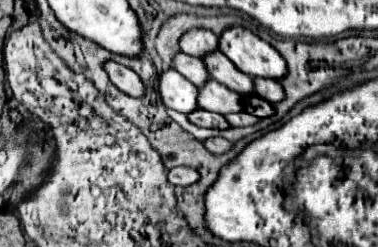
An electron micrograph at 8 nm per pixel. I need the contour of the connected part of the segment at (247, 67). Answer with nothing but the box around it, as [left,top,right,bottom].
[218,26,286,80]

